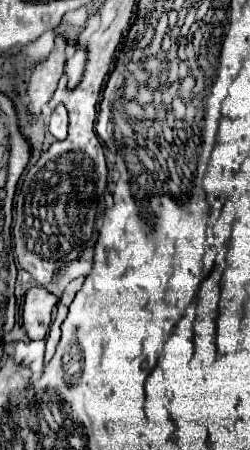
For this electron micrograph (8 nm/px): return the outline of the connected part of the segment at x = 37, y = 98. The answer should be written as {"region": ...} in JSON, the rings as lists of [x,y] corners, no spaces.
{"region":[[[59,35],[55,38],[54,49],[44,61],[40,61],[28,83],[28,113],[36,119],[42,113],[42,107],[52,99],[58,79],[64,73],[67,38]]]}

